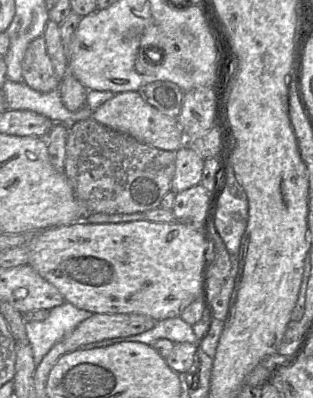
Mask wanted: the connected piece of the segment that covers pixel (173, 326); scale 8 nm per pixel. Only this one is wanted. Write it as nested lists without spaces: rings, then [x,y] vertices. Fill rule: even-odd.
[[[178,316],[158,321],[152,329],[137,335],[106,339],[100,342],[85,345],[79,349],[107,347],[121,342],[141,342],[151,345],[159,339],[168,339],[174,344],[183,342],[192,344],[199,343],[198,337],[195,335],[192,326]]]

